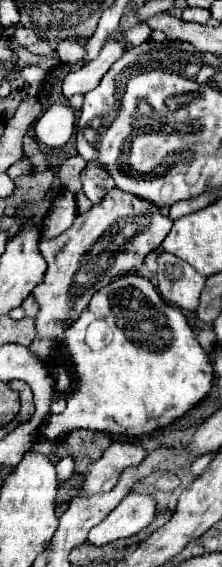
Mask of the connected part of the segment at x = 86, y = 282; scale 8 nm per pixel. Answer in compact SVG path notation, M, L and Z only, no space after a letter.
M112 188L104 202L94 204L88 212L78 214L74 224L54 240L40 240L40 252L48 262L46 278L32 290L38 302L36 338L30 344L32 356L46 362L64 340L64 332L84 312L94 292L110 284L114 278L138 272L144 256L156 250L172 228L172 220L160 214L160 206L144 202L120 188Z

